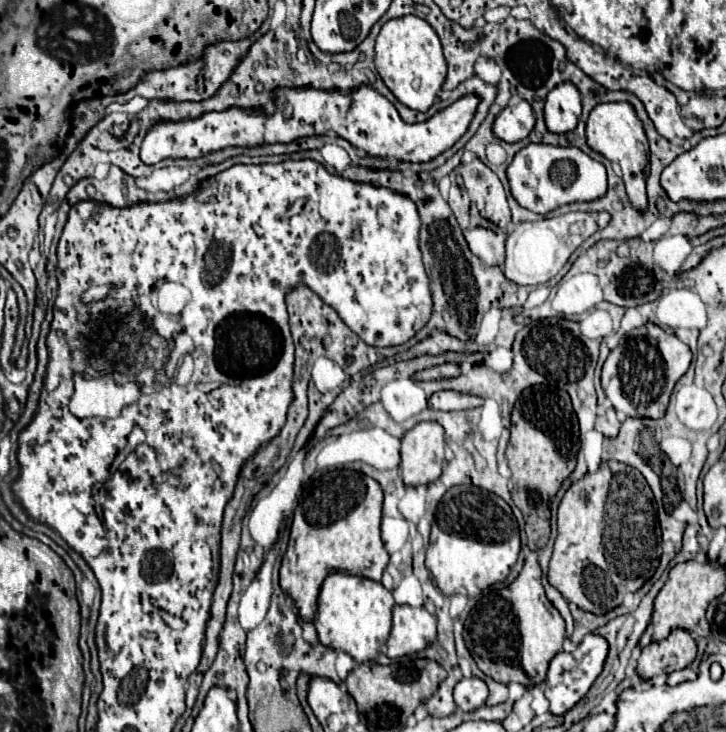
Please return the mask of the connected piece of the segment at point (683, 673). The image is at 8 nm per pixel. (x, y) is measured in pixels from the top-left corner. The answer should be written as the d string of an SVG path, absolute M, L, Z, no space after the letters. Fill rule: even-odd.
M684 668L684 670L678 670L678 672L672 672L668 674L668 684L674 686L674 684L680 684L680 682L686 682L686 680L695 680L697 673L690 668Z

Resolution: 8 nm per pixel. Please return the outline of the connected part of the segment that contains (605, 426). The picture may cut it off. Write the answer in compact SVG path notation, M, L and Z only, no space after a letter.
M610 408L604 416L600 416L600 418L596 420L596 430L598 430L598 432L602 432L606 438L616 438L616 436L618 436L620 420L616 418L614 408Z

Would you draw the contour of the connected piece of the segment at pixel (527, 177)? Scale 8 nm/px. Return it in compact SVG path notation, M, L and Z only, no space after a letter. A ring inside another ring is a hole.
M528 144L514 156L506 176L516 202L536 214L548 214L572 202L590 202L606 192L606 168L578 148Z

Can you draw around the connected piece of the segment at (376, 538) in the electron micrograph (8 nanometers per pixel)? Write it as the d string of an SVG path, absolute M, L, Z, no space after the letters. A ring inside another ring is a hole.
M332 470L316 476L308 486L304 486L302 498L292 516L292 530L288 550L280 566L280 586L294 600L300 620L314 622L316 600L324 578L330 572L344 570L354 576L364 576L380 582L382 572L388 564L388 552L380 540L380 518L382 518L382 490L376 480L354 470Z

